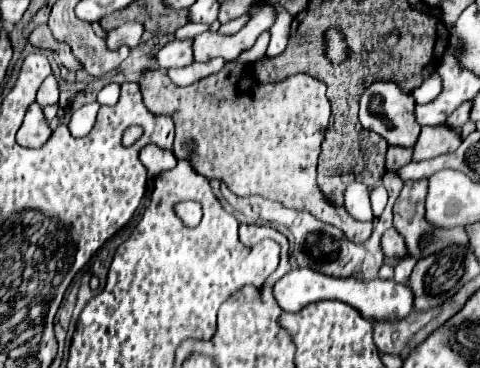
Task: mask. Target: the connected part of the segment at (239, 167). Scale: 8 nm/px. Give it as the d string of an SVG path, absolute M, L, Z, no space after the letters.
M225 62L225 66L219 72L185 88L175 86L165 72L149 68L143 70L137 84L141 88L143 104L151 114L171 116L175 124L173 154L177 160L187 160L197 174L205 176L207 180L225 182L225 186L237 196L259 194L267 200L281 202L287 208L307 210L321 222L339 228L353 244L363 244L371 236L371 222L355 222L355 218L351 218L343 210L343 206L335 206L333 202L329 202L315 182L321 140L325 136L331 116L331 106L325 96L325 84L321 80L311 78L307 74L297 74L283 82L261 84L253 76L249 64Z

